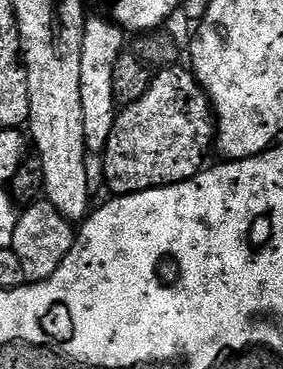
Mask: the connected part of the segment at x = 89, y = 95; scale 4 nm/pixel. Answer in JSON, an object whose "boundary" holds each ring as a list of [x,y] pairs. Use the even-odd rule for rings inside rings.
{"boundary":[[[86,17],[83,52],[79,56],[83,136],[85,137],[85,149],[90,155],[100,155],[104,151],[107,140],[111,140],[111,128],[119,113],[115,92],[111,88],[111,75],[115,72],[115,60],[119,60],[119,56],[127,46],[126,31],[108,17],[105,18]]]}

